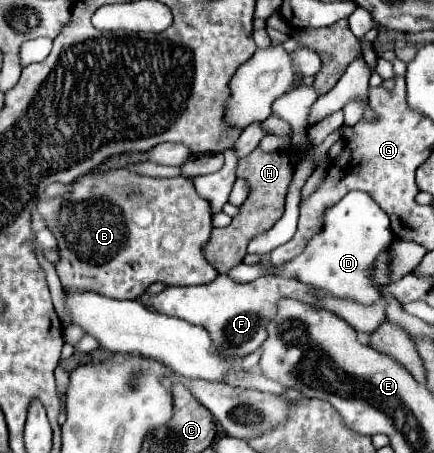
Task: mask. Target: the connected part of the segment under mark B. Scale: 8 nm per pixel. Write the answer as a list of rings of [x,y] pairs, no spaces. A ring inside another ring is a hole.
[[[128,168],[94,172],[74,180],[64,196],[38,200],[36,210],[44,218],[46,228],[58,240],[60,262],[56,264],[56,272],[66,290],[94,290],[108,298],[136,300],[154,282],[168,286],[192,286],[208,284],[218,276],[218,270],[204,258],[204,246],[212,232],[210,204],[196,192],[192,178],[148,178],[134,174]],[[128,186],[132,186],[136,194],[128,194]],[[148,204],[154,212],[154,222],[142,228],[132,220],[132,216],[140,206]]]

